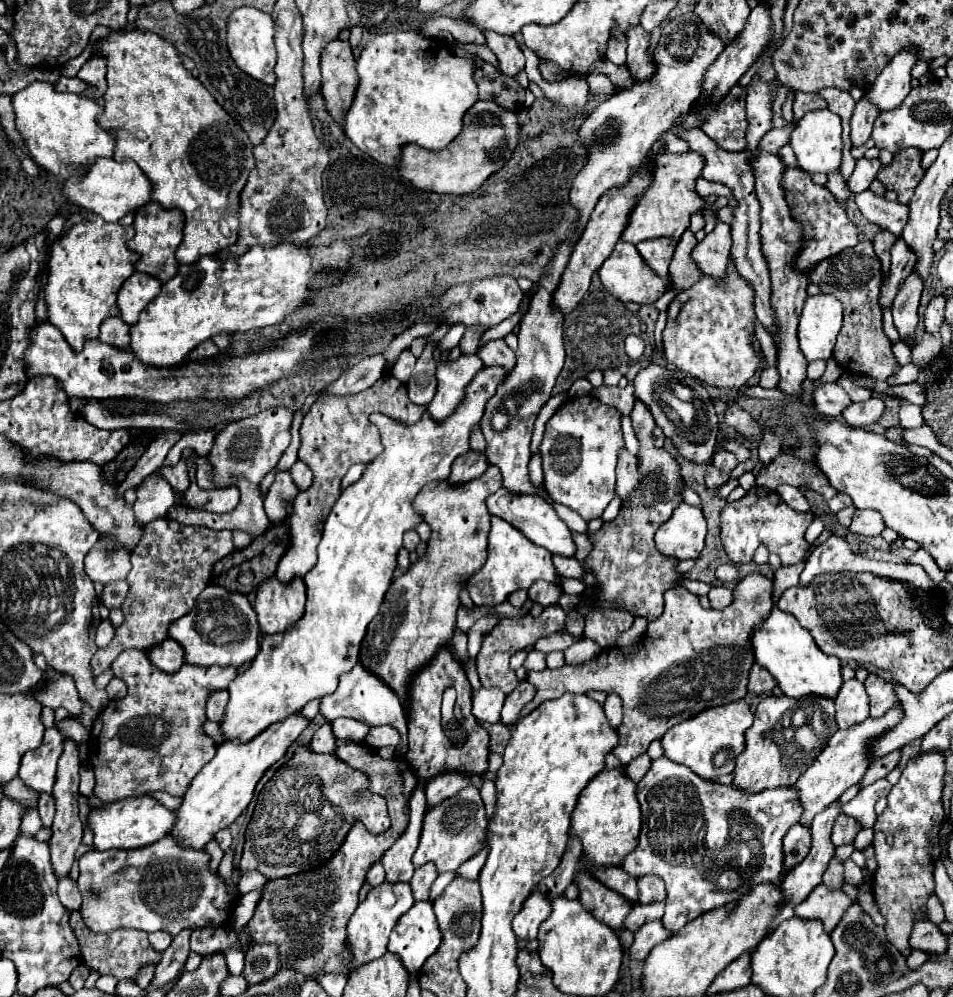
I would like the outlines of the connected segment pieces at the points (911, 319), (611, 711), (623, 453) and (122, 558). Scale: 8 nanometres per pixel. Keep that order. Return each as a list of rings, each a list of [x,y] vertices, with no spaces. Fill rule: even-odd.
[[[911,273],[907,277],[907,283],[903,283],[903,287],[899,289],[895,303],[891,305],[893,321],[899,331],[899,337],[909,347],[913,347],[911,343],[915,339],[915,329],[917,329],[917,321],[919,321],[917,309],[919,309],[921,291],[923,291],[923,281],[915,273]]]
[[[607,695],[607,701],[603,705],[605,709],[605,717],[609,721],[609,725],[613,729],[617,729],[621,725],[621,719],[623,719],[623,713],[621,713],[621,699],[617,695]]]
[[[625,447],[619,451],[619,463],[617,463],[617,495],[625,499],[641,481],[641,473],[637,471],[637,457],[629,453]]]
[[[105,537],[99,539],[93,549],[85,555],[85,573],[91,577],[91,581],[99,583],[111,583],[125,579],[131,571],[129,551],[115,543],[111,549],[105,543]]]

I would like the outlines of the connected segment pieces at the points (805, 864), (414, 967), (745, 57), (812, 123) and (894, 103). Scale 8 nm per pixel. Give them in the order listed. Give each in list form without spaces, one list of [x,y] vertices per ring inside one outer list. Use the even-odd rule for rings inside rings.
[[[835,801],[835,803],[831,803],[825,811],[821,811],[819,815],[815,815],[815,819],[813,819],[813,823],[811,823],[811,837],[813,837],[811,851],[809,851],[809,855],[807,855],[797,867],[793,867],[791,871],[785,873],[785,877],[783,877],[783,881],[781,881],[781,889],[783,889],[783,893],[789,897],[789,901],[785,903],[783,911],[781,911],[781,913],[777,915],[777,919],[773,921],[771,931],[773,931],[781,921],[791,919],[791,917],[795,915],[795,907],[813,891],[815,885],[821,883],[821,875],[823,875],[823,871],[827,869],[829,859],[835,855],[835,845],[831,843],[831,829],[833,829],[833,823],[835,823],[835,819],[837,819],[839,813],[841,813],[841,803]]]
[[[417,901],[393,927],[389,951],[399,955],[411,977],[417,977],[423,963],[439,949],[443,935],[431,901]]]
[[[759,1],[751,13],[749,19],[743,27],[743,31],[725,47],[725,51],[719,55],[719,59],[707,69],[707,75],[703,79],[703,93],[711,95],[713,101],[719,101],[727,91],[739,81],[739,77],[749,69],[749,65],[757,59],[757,55],[767,47],[767,41],[773,37],[773,27],[771,27],[771,5],[767,1]]]
[[[829,109],[807,111],[799,121],[795,121],[791,141],[799,167],[807,173],[831,173],[841,167],[841,119]]]
[[[901,51],[891,63],[879,73],[875,83],[865,91],[865,99],[875,105],[881,113],[893,111],[911,91],[911,67],[917,63],[915,51]]]

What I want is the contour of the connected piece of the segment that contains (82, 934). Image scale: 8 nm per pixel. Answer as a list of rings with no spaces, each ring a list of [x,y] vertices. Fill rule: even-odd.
[[[73,911],[71,913],[71,929],[79,941],[79,949],[81,949],[81,957],[83,961],[99,971],[99,975],[113,975],[117,979],[133,979],[139,969],[147,967],[147,965],[157,965],[161,951],[155,951],[151,947],[151,943],[147,941],[147,933],[139,931],[139,929],[121,929],[121,931],[111,931],[111,933],[91,933],[87,929],[87,925],[81,921],[81,913]]]

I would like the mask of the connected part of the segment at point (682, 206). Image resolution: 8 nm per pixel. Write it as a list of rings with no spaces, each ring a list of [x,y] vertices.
[[[693,151],[679,155],[655,155],[651,159],[653,181],[647,187],[647,191],[637,199],[635,207],[629,213],[629,221],[621,233],[621,241],[633,243],[639,255],[651,267],[651,271],[655,271],[661,277],[667,275],[667,267],[673,257],[677,239],[689,227],[689,215],[703,209],[703,201],[695,193],[695,179],[701,175],[701,169],[703,157]]]

